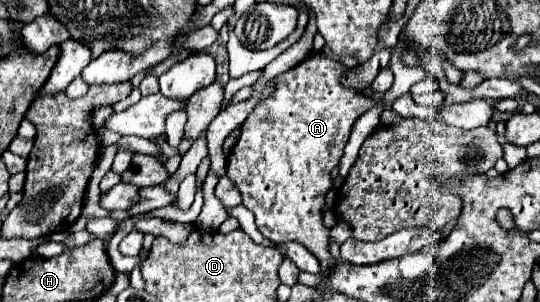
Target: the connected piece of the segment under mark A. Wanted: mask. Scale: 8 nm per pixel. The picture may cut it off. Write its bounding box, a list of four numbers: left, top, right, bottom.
[227,52,383,274]

